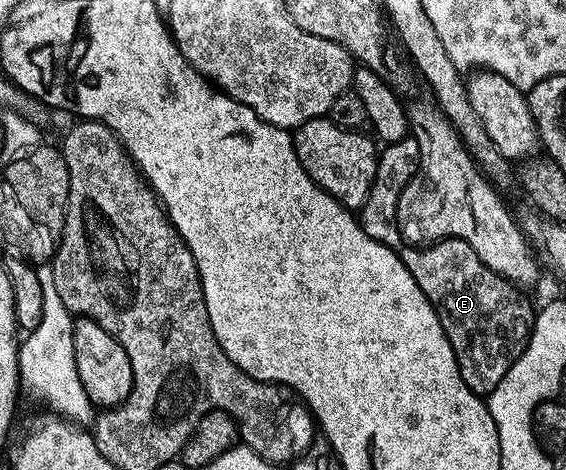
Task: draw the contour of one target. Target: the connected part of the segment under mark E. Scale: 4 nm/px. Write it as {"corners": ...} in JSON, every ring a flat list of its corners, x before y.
{"corners":[[412,138,384,145,380,149,373,185,367,196,367,202,359,210,361,229,371,238,375,238,375,242,386,244,391,251,397,253,403,266,407,266,407,270,411,270,411,278,415,278,415,282,419,282,419,290,423,290,423,294,427,294,427,302,431,302,431,306,439,318,439,326,443,326,443,334,447,334,447,342,451,342,451,350,455,354,455,362,459,366,459,374,463,378,463,382,467,382,471,391,485,398,495,390,495,386,499,386,499,382,503,382,507,370,511,370,511,366,528,346,535,308,521,297,522,289,520,287,515,286,512,280,504,280,499,274,491,271,481,261,479,254,475,254,475,250,471,250,471,246,467,246,467,242,441,238,436,244,428,246,414,246,405,243,401,237,401,229,397,227,394,204,403,185,417,175,420,162,419,142]]}

